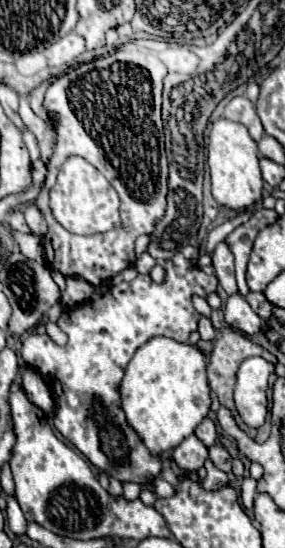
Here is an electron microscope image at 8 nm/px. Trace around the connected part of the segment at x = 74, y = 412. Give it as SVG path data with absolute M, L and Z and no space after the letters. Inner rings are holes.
M178 253L170 261L166 261L166 281L162 285L156 285L150 275L138 275L130 283L112 285L110 293L106 293L98 301L84 301L72 309L66 309L60 319L58 327L68 335L68 343L64 347L58 347L54 341L50 341L46 335L34 335L30 333L24 339L22 345L22 357L24 361L38 369L42 379L52 389L54 401L56 401L56 415L54 425L56 429L98 469L108 473L110 477L118 479L120 483L138 483L142 487L152 485L152 481L160 475L162 461L158 455L150 455L146 451L142 439L138 439L138 433L132 433L132 427L128 425L122 405L120 405L120 381L124 375L124 367L128 365L134 351L144 345L150 337L164 335L176 341L186 343L188 335L198 327L200 315L196 313L192 305L192 295L206 297L208 293L216 291L218 279L214 275L206 275L202 269L188 263L188 259Z

